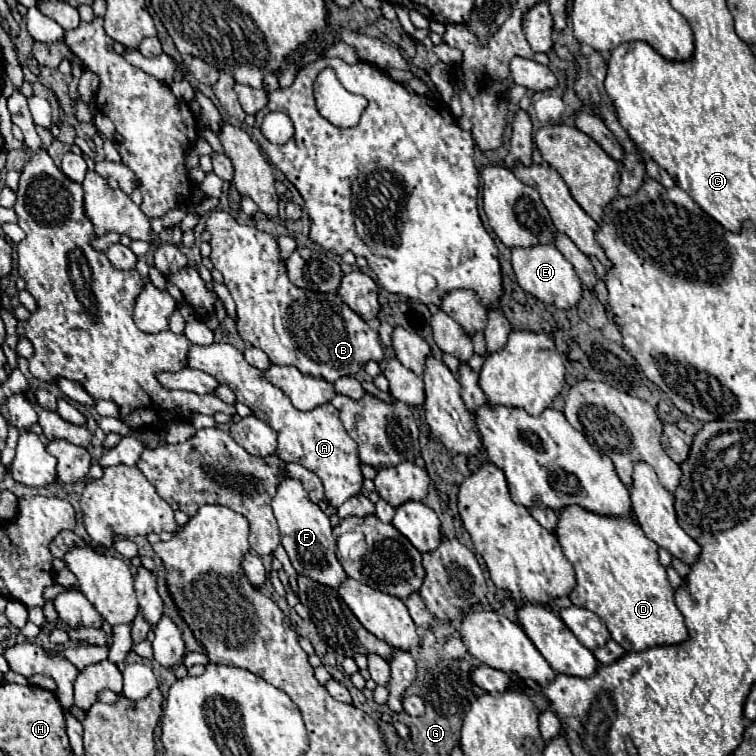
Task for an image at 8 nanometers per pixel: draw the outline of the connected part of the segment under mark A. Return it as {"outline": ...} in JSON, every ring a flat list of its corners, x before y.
{"outline":[[212,343,212,345,192,345,188,351,188,367,200,369,212,377,216,377,218,383,228,385,236,401,248,405,252,413,270,425,278,433,278,457,284,461,294,461,304,465,306,469,314,471,322,485,324,485,324,497,328,505,340,507,348,497,360,495,362,491,362,471,360,471,360,459,358,459,358,449,356,441,346,433,338,409,332,403,320,405,312,411,300,411,296,409,288,395,264,379,264,371,256,369,246,363,244,355,234,349,228,343]]}

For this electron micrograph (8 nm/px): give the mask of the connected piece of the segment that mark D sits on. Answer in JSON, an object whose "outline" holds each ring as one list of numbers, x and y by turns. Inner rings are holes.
{"outline":[[566,507,566,511,560,511,560,513,558,513,558,535,556,535,556,537,558,537,560,545,562,545,564,555,568,557,568,561,570,561,570,563,574,565,574,569,576,569,576,581,578,581,578,583,576,583,574,591,570,593,570,601,572,601,576,607,584,607,584,609,596,613,596,615,606,623,606,627,608,627,608,631,610,631,612,639,614,639,616,643,620,643,628,653,630,653,630,651,646,651,646,649,658,647,658,645,678,645,678,643,684,643,684,641,688,639,688,627,686,627,686,623,684,623,682,613,678,611,678,607,676,607,676,603,674,603,674,589,672,589,670,583,668,583,666,569,658,563,658,545,656,545,654,541,650,541,650,539,644,535,644,531,642,531,642,527,638,527,636,519,600,517,600,515,594,515,594,513,590,513,590,511,582,511,582,507]]}

